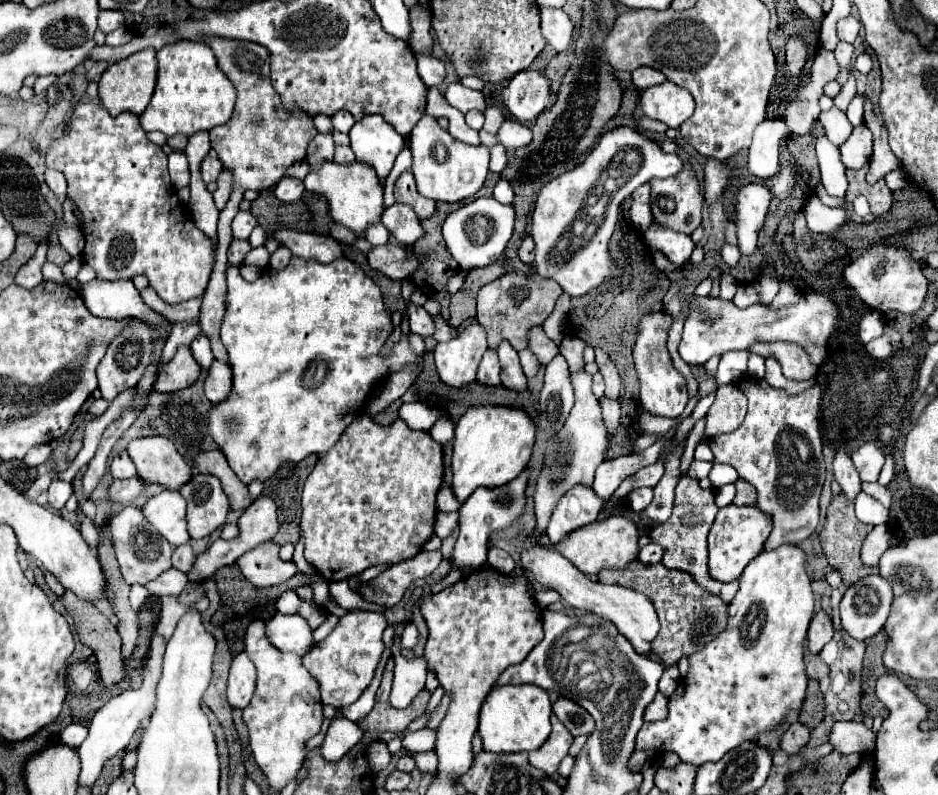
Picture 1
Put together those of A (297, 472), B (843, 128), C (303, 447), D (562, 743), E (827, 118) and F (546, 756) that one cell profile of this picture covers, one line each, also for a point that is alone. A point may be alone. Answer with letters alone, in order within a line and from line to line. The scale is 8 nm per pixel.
A
B E
C
D F

